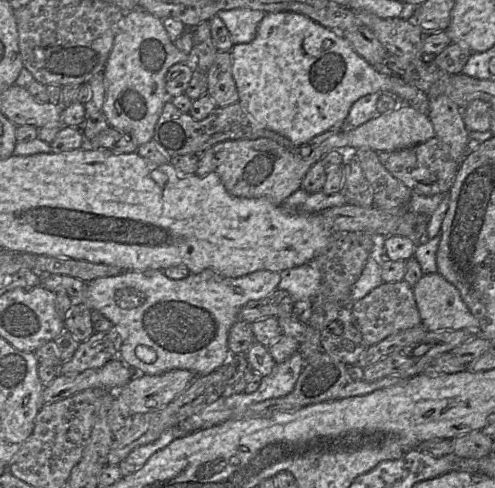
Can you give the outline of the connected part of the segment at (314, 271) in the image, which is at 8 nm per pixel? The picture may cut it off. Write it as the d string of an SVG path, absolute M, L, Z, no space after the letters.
M318 257L301 266L286 269L279 273L281 281L277 289L289 292L295 302L312 301L318 295L321 286Z

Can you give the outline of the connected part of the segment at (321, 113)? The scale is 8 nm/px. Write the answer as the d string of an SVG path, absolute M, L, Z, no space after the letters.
M281 11L266 13L259 23L254 40L250 43L235 44L230 52L232 58L232 76L234 78L239 96L238 102L253 120L255 127L266 128L274 131L289 139L296 147L306 144L319 134L322 134L330 129L338 129L338 127L345 124L351 106L359 98L375 92L389 93L395 96L394 84L405 84L403 79L399 76L386 75L378 72L353 49L349 41L342 35L342 33L326 28L316 23L309 17L295 12Z

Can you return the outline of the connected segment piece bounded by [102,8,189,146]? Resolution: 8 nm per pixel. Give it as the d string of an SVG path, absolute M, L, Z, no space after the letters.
M136 8L126 12L120 28L115 35L113 46L103 69L105 100L102 113L109 126L130 134L134 142L141 146L153 139L156 123L162 113L164 104L171 100L166 92L166 73L171 66L189 61L189 55L180 51L172 42L160 18L147 11Z

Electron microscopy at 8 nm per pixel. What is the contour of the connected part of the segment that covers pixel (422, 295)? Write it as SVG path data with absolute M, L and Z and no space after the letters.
M438 273L423 275L413 287L413 294L422 324L428 331L464 329L479 332L479 321L462 300L458 289Z

